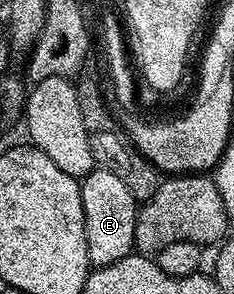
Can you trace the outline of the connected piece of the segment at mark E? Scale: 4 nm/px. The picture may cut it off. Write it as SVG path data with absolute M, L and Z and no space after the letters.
M96 166L94 171L84 175L81 189L81 205L85 213L85 245L87 261L92 268L113 265L113 261L121 261L121 257L135 251L135 216L137 201L125 181L117 177L109 169Z

